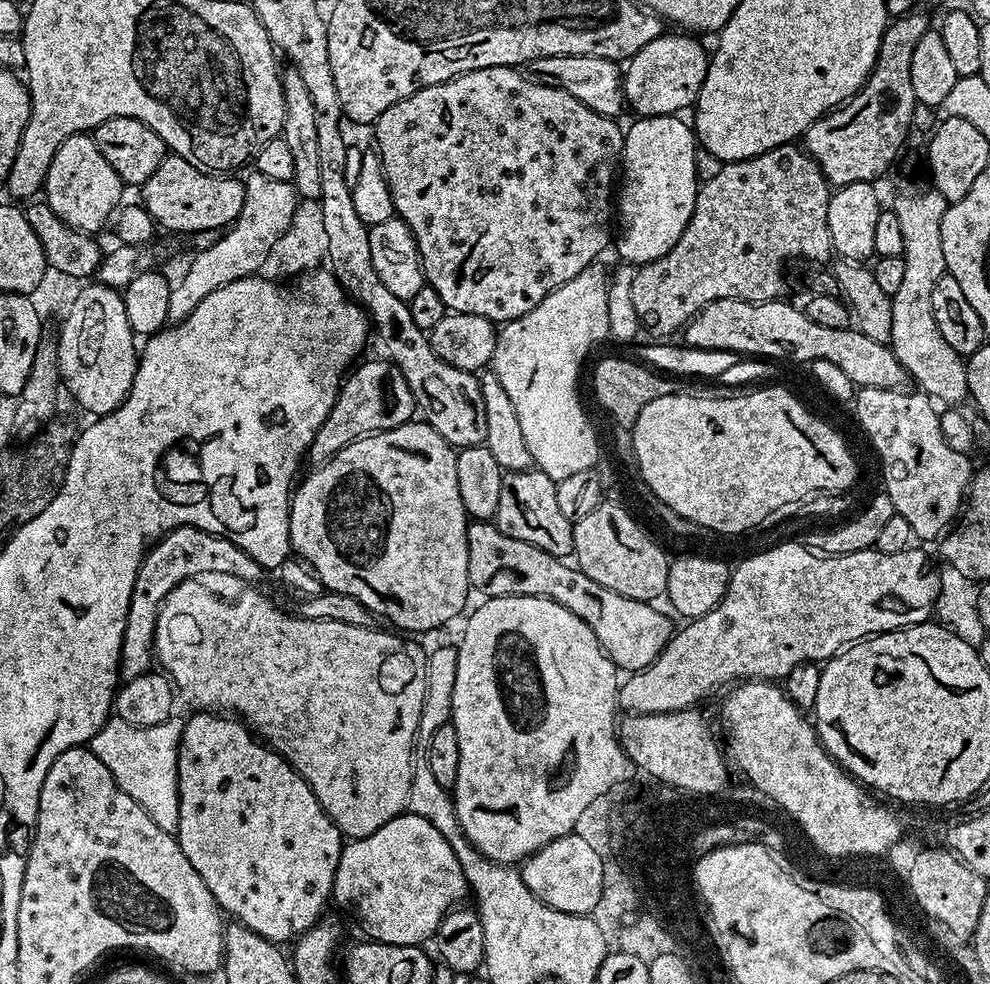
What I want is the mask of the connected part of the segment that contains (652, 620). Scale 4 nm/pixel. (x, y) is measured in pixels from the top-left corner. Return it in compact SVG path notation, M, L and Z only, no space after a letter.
M492 522L469 523L468 583L484 598L541 596L566 606L570 614L578 614L578 618L596 632L600 645L616 663L617 669L628 674L650 666L674 635L673 617L667 611L659 612L655 603L626 598L614 590L606 590L606 586L598 586L594 578L586 578L575 563L530 542L510 538L510 534L502 534Z

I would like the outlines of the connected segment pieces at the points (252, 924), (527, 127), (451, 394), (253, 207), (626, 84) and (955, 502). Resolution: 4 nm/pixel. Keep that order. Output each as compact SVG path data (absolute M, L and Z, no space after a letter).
M196 710L191 714L192 717L184 720L178 754L180 813L175 835L182 846L182 854L190 858L190 866L194 866L198 874L202 874L202 882L210 886L210 894L214 894L216 903L229 917L232 915L231 919L235 923L244 924L250 930L254 930L254 934L273 942L295 941L296 937L301 936L307 928L314 926L317 920L325 915L324 907L332 900L332 883L334 874L338 870L338 860L346 843L345 837L340 827L328 817L326 810L322 810L318 798L314 798L314 790L310 790L306 778L302 778L302 774L298 774L298 770L294 770L294 766L290 766L290 762L283 760L274 749L257 739L247 724L231 715L217 714L207 710Z
M494 66L493 68L483 68L482 70L474 70L467 72L461 76L455 76L453 80L447 80L441 84L435 84L429 88L418 90L410 98L406 98L402 102L394 102L394 106L390 106L390 110L386 110L382 115L374 121L374 129L376 128L376 141L374 147L382 158L382 166L384 173L388 179L388 189L392 195L392 201L396 207L396 216L404 220L406 226L412 231L413 238L416 239L416 246L419 252L420 264L423 268L424 278L427 287L436 291L436 296L445 304L445 309L461 312L462 314L478 314L482 318L493 322L507 322L509 320L517 320L522 314L526 314L530 310L534 310L534 306L538 306L538 302L542 302L542 298L546 298L558 286L562 286L566 282L570 282L570 278L574 278L587 264L593 263L597 259L596 256L608 244L608 223L614 220L614 188L612 192L612 179L617 179L618 165L622 160L624 150L624 135L622 128L615 124L612 116L603 116L594 110L590 110L586 106L582 106L582 102L578 102L578 98L574 98L570 94L566 94L566 90L555 88L554 86L542 86L538 82L529 80L523 71L517 70L515 67Z
M340 172L324 176L318 201L321 204L323 225L326 226L329 250L326 259L332 277L344 287L344 291L368 313L371 324L370 352L378 360L386 360L406 378L410 390L416 393L419 411L438 434L453 449L459 450L483 444L486 438L486 402L482 398L480 377L475 372L458 370L450 362L442 362L434 354L432 341L416 325L409 301L396 298L382 284L370 258L369 225L358 218L354 210L354 198L348 184L340 184Z
M255 170L249 172L243 183L244 206L239 218L225 231L226 236L193 258L184 278L173 285L167 306L168 320L171 323L184 320L193 312L198 302L213 290L259 273L273 242L288 228L298 201L295 185L291 181L267 178Z
M680 35L684 36L658 36L627 61L622 72L622 96L637 117L675 116L683 113L683 108L691 109L695 105L702 82L706 82L710 52L695 40L695 35Z
M861 388L855 393L854 401L856 400L856 420L864 427L864 432L868 435L870 443L876 447L876 452L880 455L880 464L884 467L884 488L883 491L890 498L890 502L894 502L894 510L896 515L906 518L906 522L910 522L910 526L914 530L917 541L924 542L924 540L932 540L943 537L945 533L953 527L954 521L961 515L962 505L965 503L968 495L968 489L972 483L974 475L974 467L967 455L952 450L948 445L946 438L943 437L943 432L940 428L940 415L937 405L929 395L925 395L920 390L913 390L914 392L908 392L909 390L901 390L899 388Z

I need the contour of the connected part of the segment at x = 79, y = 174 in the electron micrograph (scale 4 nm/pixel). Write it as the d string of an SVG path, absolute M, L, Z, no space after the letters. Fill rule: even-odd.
M81 134L66 138L66 142L58 146L58 154L54 154L54 162L50 162L42 192L57 218L67 225L80 226L83 225L84 212L107 217L121 203L120 188L122 181L118 174L114 174L110 162L102 158L91 135Z

